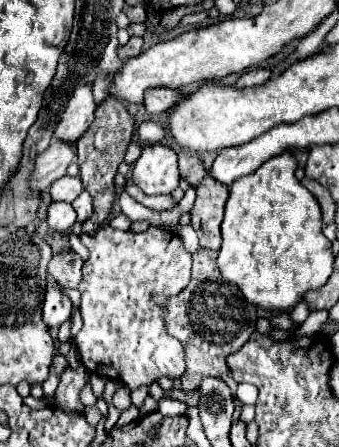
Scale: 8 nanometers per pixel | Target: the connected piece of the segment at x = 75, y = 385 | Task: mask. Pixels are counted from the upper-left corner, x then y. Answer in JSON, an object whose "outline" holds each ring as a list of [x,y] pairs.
{"outline":[[[84,367],[78,369],[66,369],[60,377],[60,385],[54,395],[54,405],[66,413],[82,413],[84,405],[78,399],[78,393],[82,385],[88,381],[88,373]]]}

